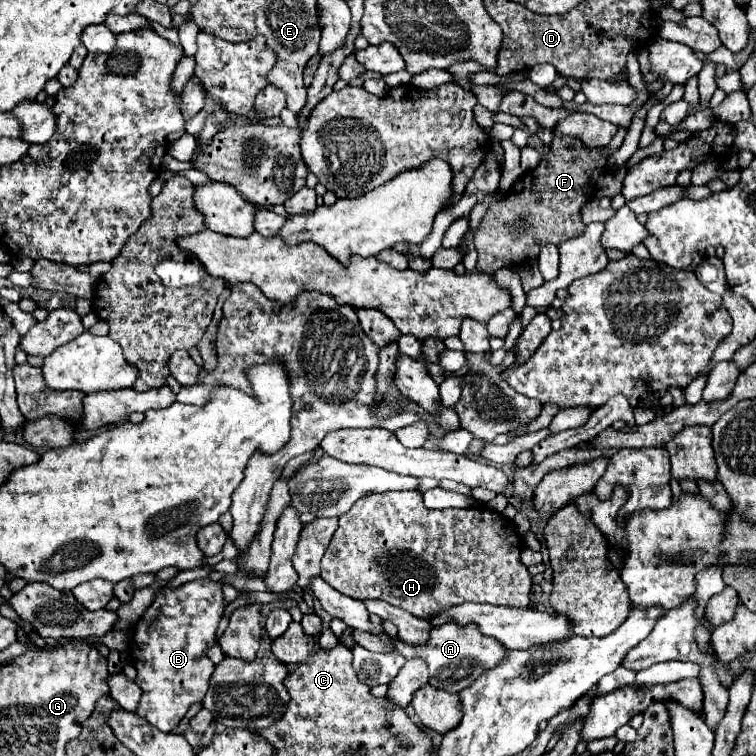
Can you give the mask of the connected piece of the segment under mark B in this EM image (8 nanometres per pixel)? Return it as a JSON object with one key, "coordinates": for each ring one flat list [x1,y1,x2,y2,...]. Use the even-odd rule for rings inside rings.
{"coordinates":[[197,579,177,589,161,589,153,605,143,613,133,631,131,657,137,669,135,683,143,695,137,715,157,729,169,733,179,725,193,703,201,703,207,693,215,665,207,657,209,641,215,645,215,631,223,615,221,585,211,579]]}

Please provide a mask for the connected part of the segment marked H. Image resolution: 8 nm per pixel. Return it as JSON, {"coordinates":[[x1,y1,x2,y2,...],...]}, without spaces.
{"coordinates":[[387,491,359,499,339,517,339,527,321,561,321,577,339,593,353,599,383,599,415,617,429,615,465,601,527,607,533,577,521,563,523,541,517,525,505,515,487,509,427,509,419,491]]}

